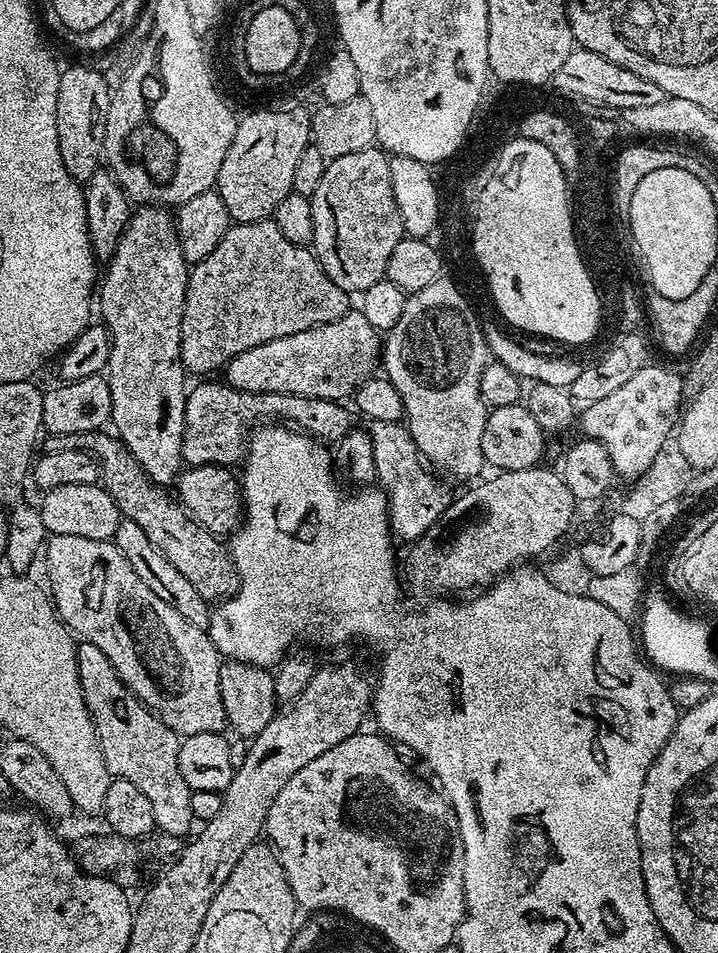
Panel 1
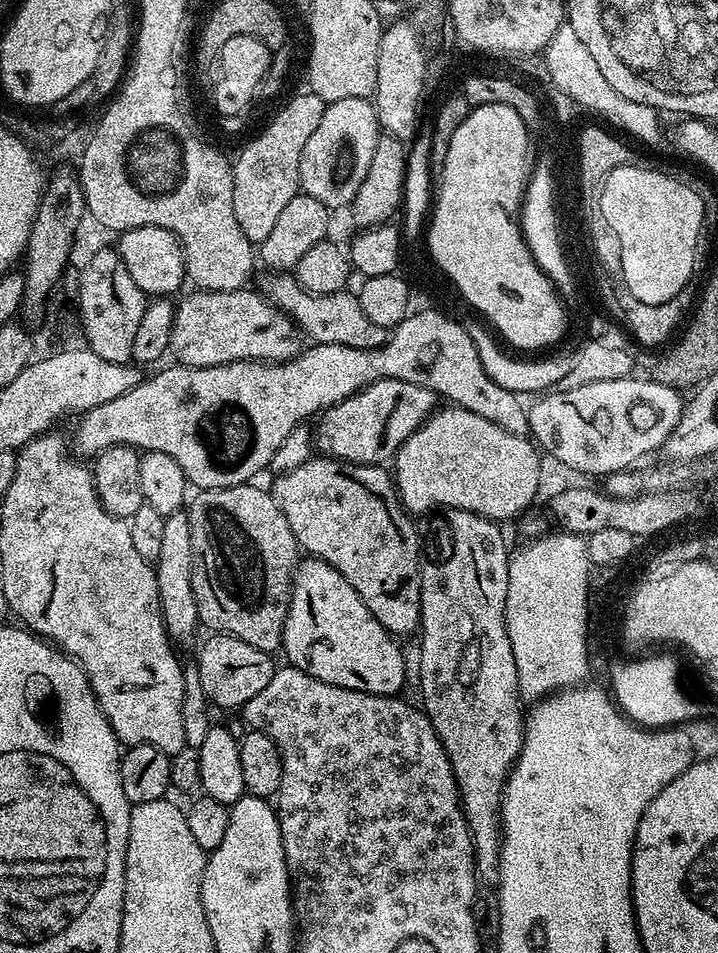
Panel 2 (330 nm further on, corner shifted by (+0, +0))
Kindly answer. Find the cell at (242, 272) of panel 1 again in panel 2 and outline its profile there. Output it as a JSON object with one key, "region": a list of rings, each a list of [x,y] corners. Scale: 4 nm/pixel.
{"region":[[[268,274],[264,280],[263,295],[269,304],[287,314],[309,341],[334,346],[355,348],[378,348],[389,338],[389,329],[377,326],[362,314],[359,295],[351,291],[335,292],[325,296],[314,296],[296,281],[292,274]]]}

